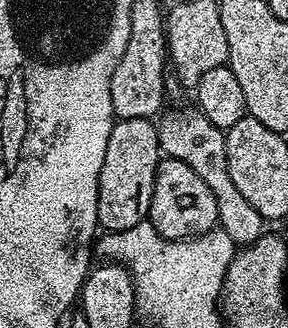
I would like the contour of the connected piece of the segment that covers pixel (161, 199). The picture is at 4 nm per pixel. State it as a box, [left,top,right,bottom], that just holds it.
[148,157,218,239]

